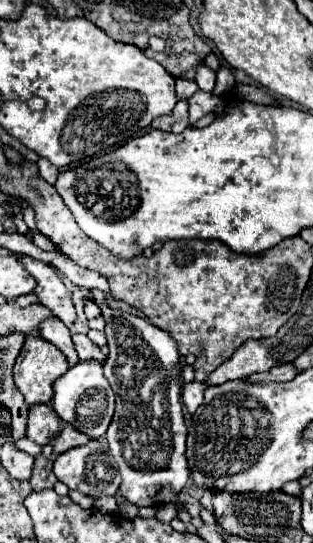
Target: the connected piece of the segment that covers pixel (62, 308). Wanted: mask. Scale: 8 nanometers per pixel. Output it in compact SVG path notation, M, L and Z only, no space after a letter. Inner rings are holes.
M19 256L19 260L23 262L25 270L37 280L37 288L35 294L39 298L39 302L43 302L45 308L49 308L65 326L71 326L77 318L75 314L75 306L71 302L71 294L65 288L65 284L61 282L61 278L53 272L53 268L49 268L47 264L29 258L29 256Z

